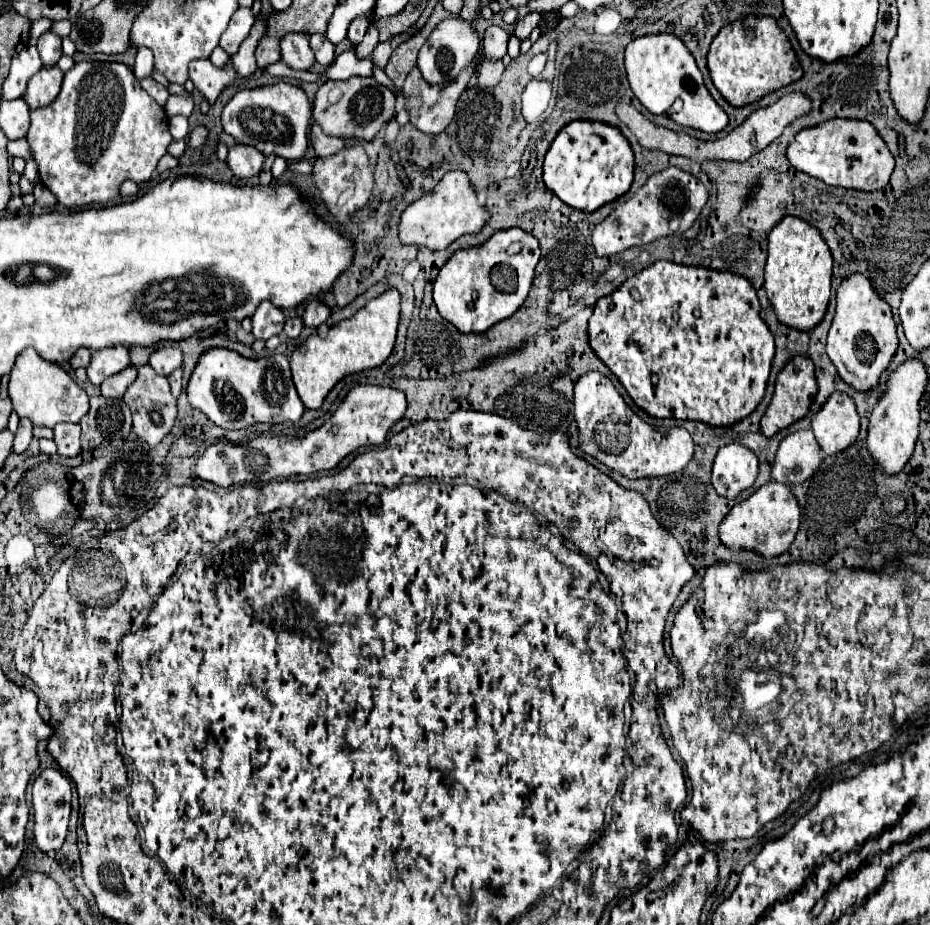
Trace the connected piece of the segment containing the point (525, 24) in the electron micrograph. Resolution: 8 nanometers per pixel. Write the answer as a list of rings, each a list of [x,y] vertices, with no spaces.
[[[534,12],[526,14],[524,18],[520,18],[516,22],[516,30],[514,30],[514,34],[518,36],[518,40],[526,40],[530,36],[530,32],[538,26],[538,22],[540,22],[540,14],[534,14]]]

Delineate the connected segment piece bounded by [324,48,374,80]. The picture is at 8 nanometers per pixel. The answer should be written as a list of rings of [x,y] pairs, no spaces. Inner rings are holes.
[[[354,48],[348,52],[342,52],[342,54],[346,54],[346,56],[338,56],[336,62],[324,72],[324,76],[332,78],[332,80],[348,80],[352,76],[374,76],[370,58],[358,60]]]

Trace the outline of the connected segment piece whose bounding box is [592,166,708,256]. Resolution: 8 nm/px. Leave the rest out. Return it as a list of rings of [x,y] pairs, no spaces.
[[[674,166],[666,168],[650,176],[648,182],[630,200],[626,200],[622,206],[612,210],[610,216],[594,228],[592,234],[594,250],[598,256],[612,256],[630,246],[640,246],[664,236],[680,234],[694,224],[706,200],[708,200],[708,192],[698,178]]]

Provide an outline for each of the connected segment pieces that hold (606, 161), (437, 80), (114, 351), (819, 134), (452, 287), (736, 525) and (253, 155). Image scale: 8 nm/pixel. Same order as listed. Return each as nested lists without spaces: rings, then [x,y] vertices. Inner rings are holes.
[[[576,120],[558,132],[546,160],[544,184],[570,208],[592,212],[628,192],[634,172],[634,154],[624,134],[604,122]]]
[[[452,16],[444,22],[440,22],[436,26],[436,30],[430,34],[428,44],[422,46],[420,54],[418,54],[418,68],[424,76],[424,80],[428,80],[428,84],[434,86],[444,86],[450,84],[452,80],[456,80],[456,76],[470,64],[474,62],[474,58],[478,56],[480,50],[480,40],[474,26],[466,20],[462,20],[460,16]]]
[[[124,346],[96,350],[92,354],[90,366],[86,368],[88,380],[92,384],[100,386],[102,380],[106,380],[108,376],[114,376],[114,374],[122,372],[124,368],[128,368],[128,364],[130,364],[130,354],[128,354],[128,348],[124,348]]]
[[[834,118],[800,130],[788,146],[788,160],[796,170],[818,178],[828,186],[844,186],[866,192],[886,188],[894,170],[892,154],[876,128],[870,122],[846,118]]]
[[[520,228],[498,230],[484,244],[462,248],[448,258],[434,280],[434,304],[442,318],[452,322],[460,332],[486,332],[492,324],[510,318],[524,304],[532,286],[538,258],[540,248],[532,234],[526,236],[526,232]],[[516,242],[522,244],[520,252],[508,254],[508,248]]]
[[[768,482],[728,512],[728,516],[720,524],[720,540],[732,550],[750,548],[764,556],[776,556],[790,548],[800,528],[800,518],[800,506],[796,504],[790,488],[786,484]]]
[[[232,146],[228,150],[228,166],[236,178],[258,176],[264,156],[252,146]]]

